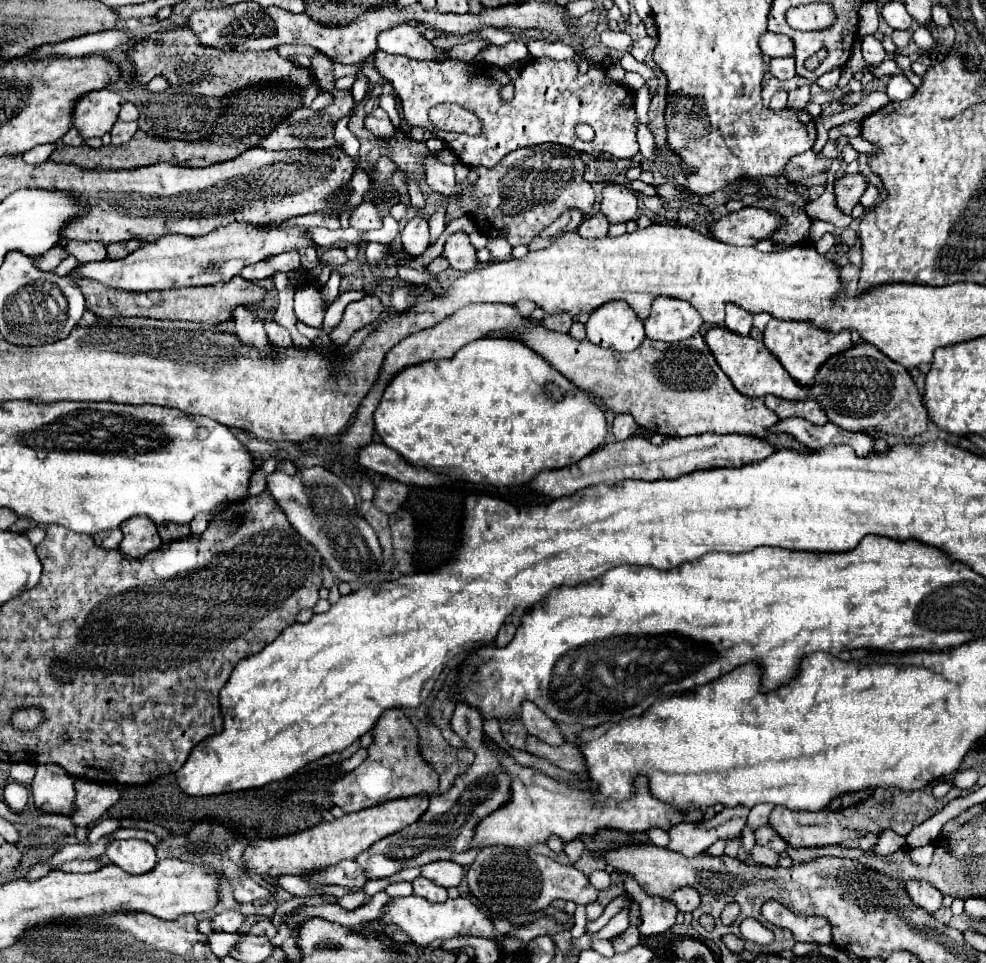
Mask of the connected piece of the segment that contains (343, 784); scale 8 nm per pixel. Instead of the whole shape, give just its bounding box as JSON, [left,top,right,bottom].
[328,712,438,812]

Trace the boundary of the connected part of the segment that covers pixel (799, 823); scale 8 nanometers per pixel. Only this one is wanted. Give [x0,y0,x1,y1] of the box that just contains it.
[780,786,968,848]

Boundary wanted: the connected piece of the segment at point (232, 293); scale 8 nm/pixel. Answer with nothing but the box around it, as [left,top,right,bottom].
[76,276,266,324]

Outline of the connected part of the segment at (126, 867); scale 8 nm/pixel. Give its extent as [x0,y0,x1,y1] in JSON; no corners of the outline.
[106,840,156,874]

